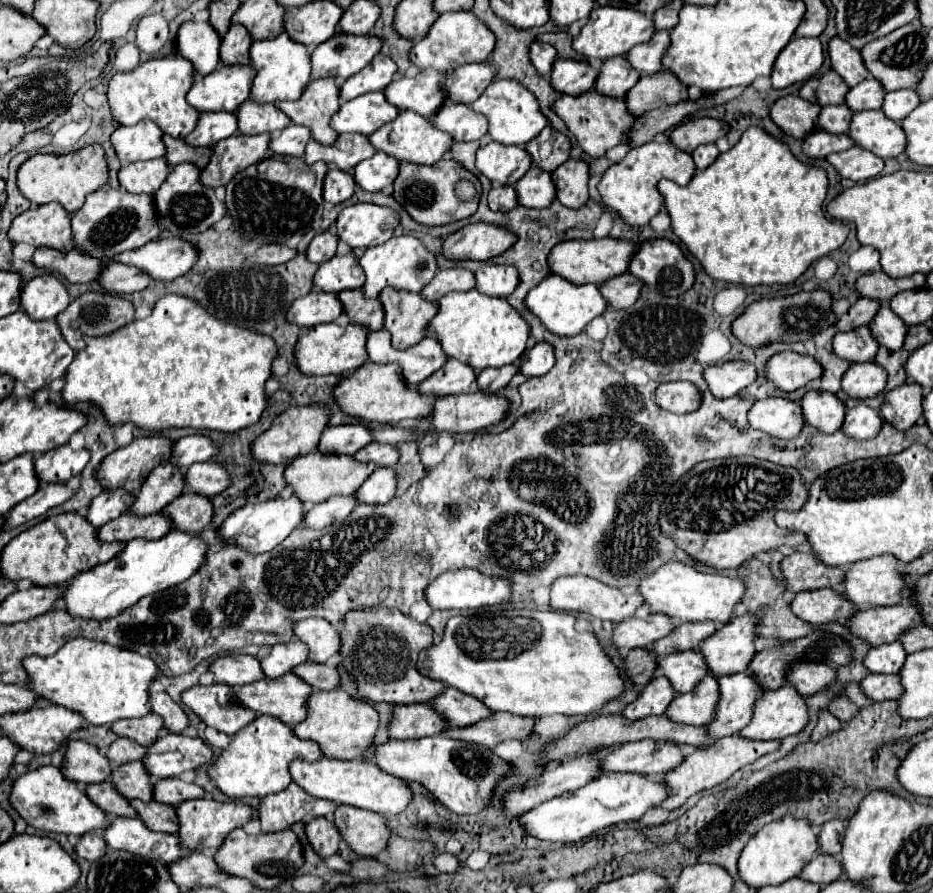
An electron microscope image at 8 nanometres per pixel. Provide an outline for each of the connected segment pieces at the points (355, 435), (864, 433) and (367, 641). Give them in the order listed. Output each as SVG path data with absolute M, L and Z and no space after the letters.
M361 423L351 425L339 425L339 427L327 427L319 441L321 453L341 453L341 455L353 455L357 449L365 447L373 441L371 429Z
M857 405L847 411L847 417L845 417L845 423L841 429L849 437L865 441L865 439L875 437L879 433L881 425L883 425L883 419L875 409L867 407L867 405Z
M355 609L343 619L341 667L355 679L357 693L375 703L427 703L445 687L417 671L419 651L433 645L433 629L395 609Z

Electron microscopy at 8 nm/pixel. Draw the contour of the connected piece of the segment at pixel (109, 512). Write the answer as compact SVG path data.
M105 489L99 497L91 501L87 521L95 527L101 527L107 521L127 513L133 501L135 501L133 493L125 493L123 489Z

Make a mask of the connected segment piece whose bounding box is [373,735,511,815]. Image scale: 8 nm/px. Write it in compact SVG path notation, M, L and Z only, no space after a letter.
M443 735L423 737L421 741L389 739L383 745L375 745L373 763L377 763L377 767L381 767L385 773L391 773L407 783L421 783L437 797L441 805L457 815L479 813L489 803L497 779L511 771L511 767L489 749L475 743L453 741Z

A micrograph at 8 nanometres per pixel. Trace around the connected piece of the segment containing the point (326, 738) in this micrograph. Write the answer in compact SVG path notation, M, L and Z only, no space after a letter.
M315 691L307 701L305 721L293 727L293 733L301 739L315 741L325 757L331 759L361 759L361 755L371 747L373 735L377 731L377 711L361 701L349 697L345 691Z

